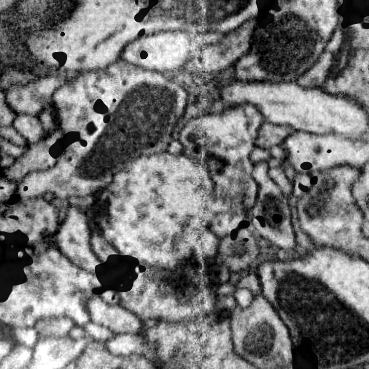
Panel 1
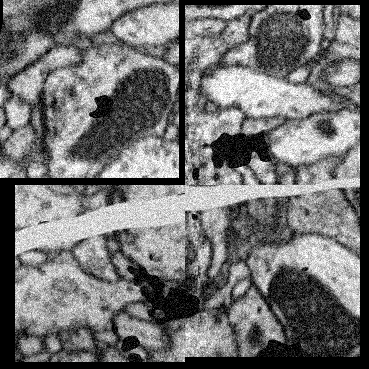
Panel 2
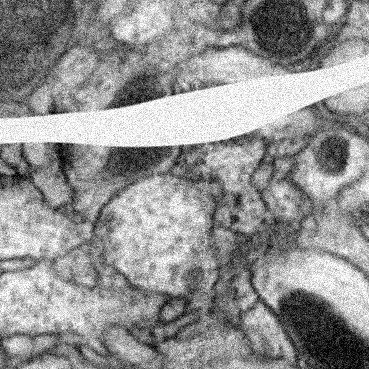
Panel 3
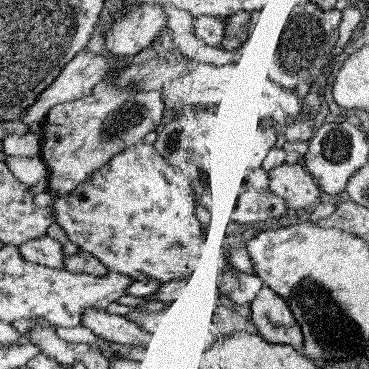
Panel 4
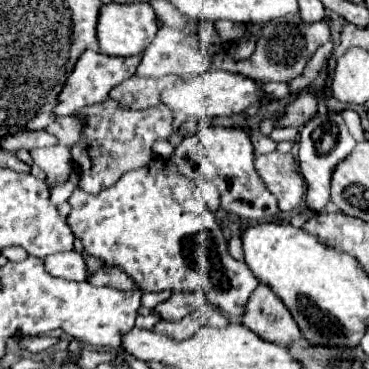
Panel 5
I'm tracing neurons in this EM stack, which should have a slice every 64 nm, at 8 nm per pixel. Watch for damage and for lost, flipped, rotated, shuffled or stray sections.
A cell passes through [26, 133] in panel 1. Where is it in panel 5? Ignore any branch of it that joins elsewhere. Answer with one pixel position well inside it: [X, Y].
[55, 161]

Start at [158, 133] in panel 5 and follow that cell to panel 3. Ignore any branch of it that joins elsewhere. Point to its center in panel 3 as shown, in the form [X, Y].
[122, 99]

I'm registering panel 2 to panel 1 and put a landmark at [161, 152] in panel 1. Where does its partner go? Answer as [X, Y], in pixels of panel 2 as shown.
[158, 135]

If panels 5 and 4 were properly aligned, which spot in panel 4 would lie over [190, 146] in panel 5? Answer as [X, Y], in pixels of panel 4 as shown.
[173, 136]

